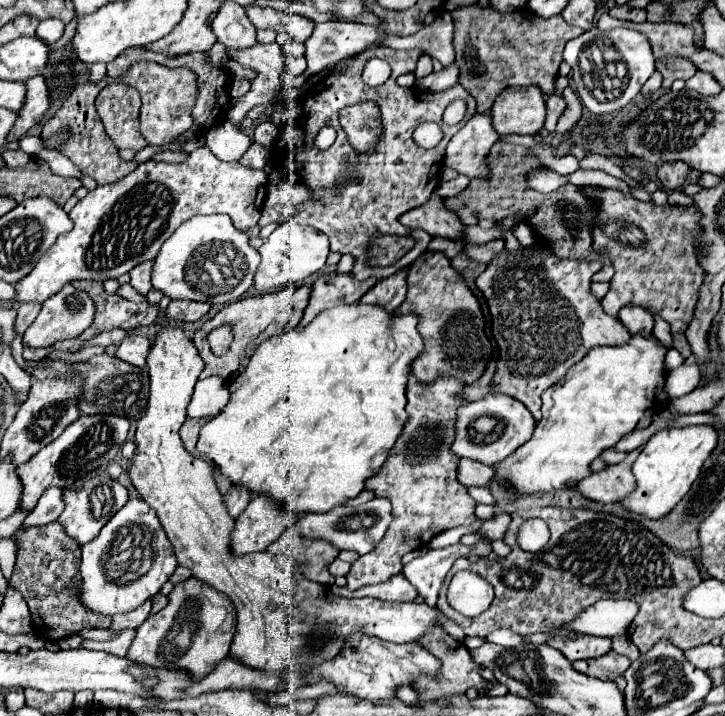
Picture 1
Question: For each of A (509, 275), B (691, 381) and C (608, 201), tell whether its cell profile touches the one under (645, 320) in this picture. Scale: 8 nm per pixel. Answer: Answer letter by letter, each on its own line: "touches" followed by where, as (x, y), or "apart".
A: touches (624, 325)
B: apart
C: touches (635, 305)

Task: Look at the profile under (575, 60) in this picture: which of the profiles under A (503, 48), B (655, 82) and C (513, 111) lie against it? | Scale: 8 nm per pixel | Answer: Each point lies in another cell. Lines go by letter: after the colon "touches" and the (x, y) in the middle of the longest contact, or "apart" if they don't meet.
A: touches (567, 42)
B: touches (645, 82)
C: apart

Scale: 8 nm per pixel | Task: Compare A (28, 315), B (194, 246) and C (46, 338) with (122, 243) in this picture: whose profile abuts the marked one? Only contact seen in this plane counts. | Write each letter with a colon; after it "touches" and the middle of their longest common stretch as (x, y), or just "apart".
A: touches (29, 301)
B: touches (196, 215)
C: touches (56, 293)

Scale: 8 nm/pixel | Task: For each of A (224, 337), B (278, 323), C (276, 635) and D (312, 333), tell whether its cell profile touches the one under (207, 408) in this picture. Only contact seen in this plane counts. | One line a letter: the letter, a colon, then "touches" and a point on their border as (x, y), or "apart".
A: apart
B: touches (215, 375)
C: touches (190, 399)
D: touches (225, 404)

